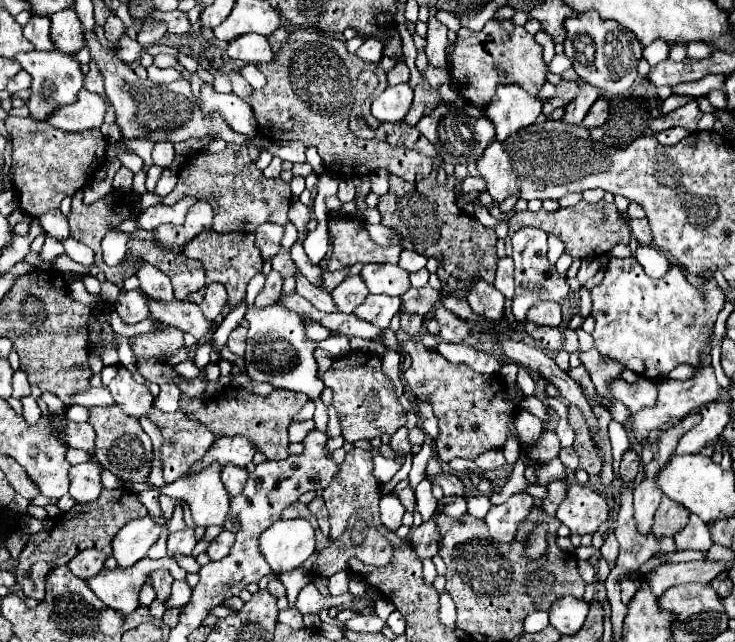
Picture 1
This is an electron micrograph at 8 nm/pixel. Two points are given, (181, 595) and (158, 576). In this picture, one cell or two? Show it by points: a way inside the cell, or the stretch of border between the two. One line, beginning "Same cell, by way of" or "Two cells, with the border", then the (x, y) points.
Two cells, with the border (166, 602), (170, 597), (171, 587), (175, 580)

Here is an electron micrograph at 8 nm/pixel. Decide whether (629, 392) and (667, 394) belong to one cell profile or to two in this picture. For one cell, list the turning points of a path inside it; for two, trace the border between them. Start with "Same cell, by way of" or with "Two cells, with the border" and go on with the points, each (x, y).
Two cells, with the border (633, 414), (637, 413), (638, 411), (641, 411), (642, 409), (645, 409), (646, 407), (654, 407), (654, 405), (656, 405), (658, 396), (657, 382)

